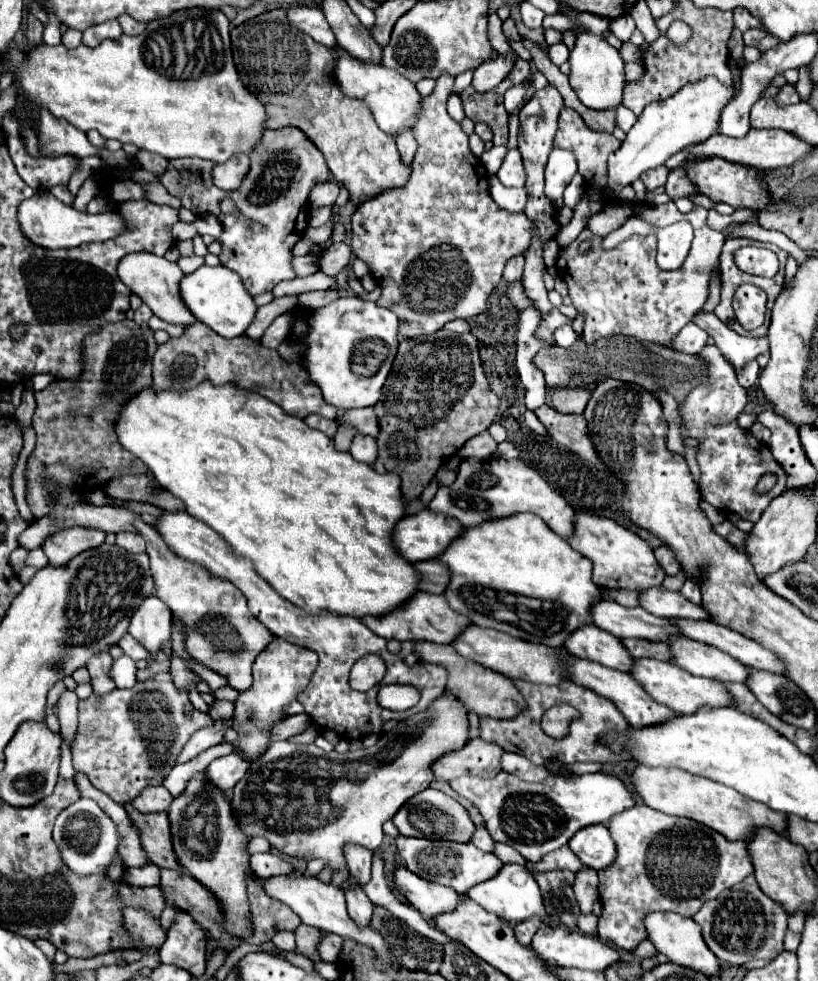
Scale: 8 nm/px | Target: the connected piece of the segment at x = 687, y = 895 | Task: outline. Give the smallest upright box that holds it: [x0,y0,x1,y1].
[597,802,753,950]

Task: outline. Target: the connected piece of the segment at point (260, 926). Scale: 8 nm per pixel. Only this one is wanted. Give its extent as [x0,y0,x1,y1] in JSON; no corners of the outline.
[247,874,301,944]

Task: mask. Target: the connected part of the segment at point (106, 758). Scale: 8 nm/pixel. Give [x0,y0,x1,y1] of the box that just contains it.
[71,674,215,804]

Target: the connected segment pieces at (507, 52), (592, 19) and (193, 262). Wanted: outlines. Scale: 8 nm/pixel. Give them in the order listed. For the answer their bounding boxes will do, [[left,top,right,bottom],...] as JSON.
[[488,13,515,56],[559,4,625,110],[179,256,203,274]]

